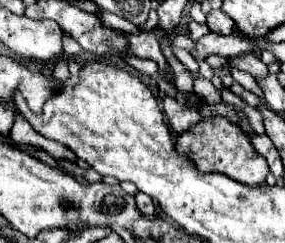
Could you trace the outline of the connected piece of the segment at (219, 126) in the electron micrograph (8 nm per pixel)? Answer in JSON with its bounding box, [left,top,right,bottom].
[176,116,268,186]

